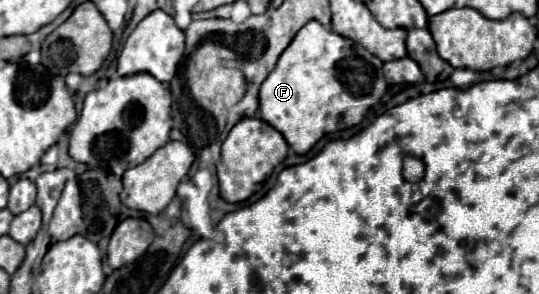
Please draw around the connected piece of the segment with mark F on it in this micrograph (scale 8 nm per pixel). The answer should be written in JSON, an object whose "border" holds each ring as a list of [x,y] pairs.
{"border":[[[309,21],[281,53],[277,67],[260,86],[259,113],[263,121],[281,131],[295,153],[305,155],[323,135],[361,123],[369,107],[385,91],[387,83],[377,59],[371,59],[355,41],[325,29],[317,21]]]}

